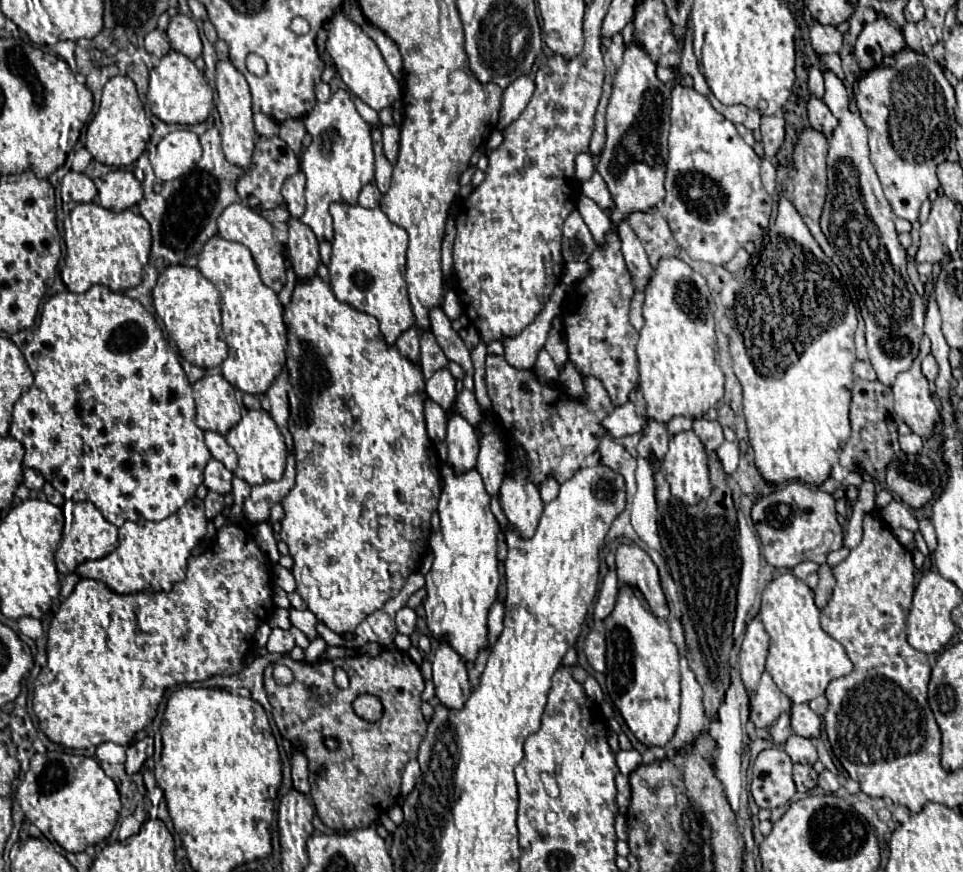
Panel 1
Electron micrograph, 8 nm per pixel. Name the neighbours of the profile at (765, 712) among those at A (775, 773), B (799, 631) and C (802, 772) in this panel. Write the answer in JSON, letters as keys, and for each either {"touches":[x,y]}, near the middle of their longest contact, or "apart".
{"A":"apart","B":{"touches":[778,687]},"C":"apart"}

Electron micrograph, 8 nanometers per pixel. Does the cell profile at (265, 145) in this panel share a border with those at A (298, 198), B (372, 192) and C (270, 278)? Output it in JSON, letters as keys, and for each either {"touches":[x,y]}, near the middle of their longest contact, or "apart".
{"A":{"touches":[282,185]},"B":"apart","C":{"touches":[247,205]}}

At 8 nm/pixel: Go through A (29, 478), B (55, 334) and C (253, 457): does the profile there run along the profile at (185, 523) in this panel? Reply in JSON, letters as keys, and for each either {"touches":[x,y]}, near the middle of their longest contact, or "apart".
{"A":"apart","B":{"touches":[158,520]},"C":"apart"}

